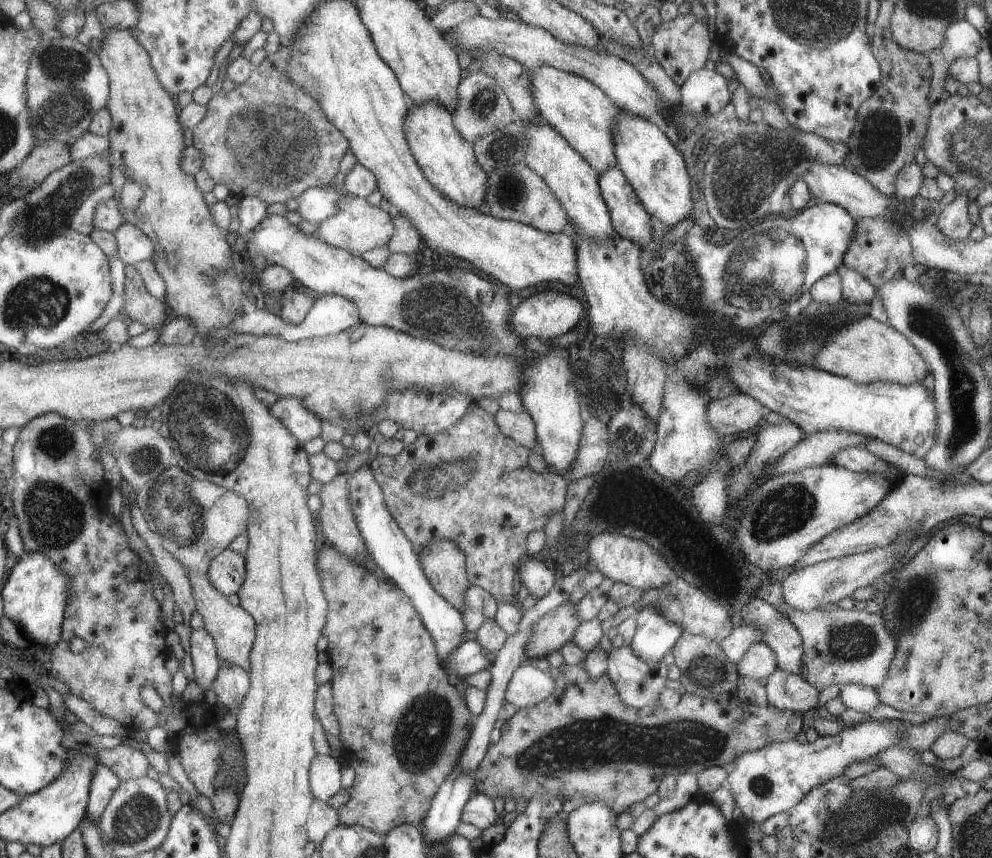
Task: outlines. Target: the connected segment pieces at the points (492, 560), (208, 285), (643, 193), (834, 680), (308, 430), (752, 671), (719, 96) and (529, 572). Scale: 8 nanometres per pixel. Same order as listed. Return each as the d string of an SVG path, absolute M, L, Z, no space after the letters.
M475 407L474 409L470 409L469 413L465 413L456 424L452 425L449 429L443 430L441 433L419 434L416 442L406 445L404 450L396 456L389 457L388 455L377 454L371 460L369 466L373 470L376 482L382 489L385 503L387 504L390 514L402 529L402 532L404 532L406 538L413 544L413 549L417 556L420 556L424 549L428 549L434 539L451 540L451 542L458 545L466 555L470 584L480 586L480 588L490 592L497 602L502 602L502 600L506 600L506 598L512 600L512 594L514 594L514 580L516 580L516 564L518 564L518 560L520 560L520 558L524 556L524 552L526 552L526 536L528 536L532 530L544 530L552 512L556 512L556 510L560 509L563 510L564 502L566 502L567 480L552 472L542 474L534 471L530 465L528 465L529 453L530 451L525 446L519 445L513 438L502 434L493 414L480 407Z
M114 29L113 32L108 35L108 38L104 38L104 42L101 48L101 59L103 60L105 67L109 70L111 76L111 93L112 98L108 108L113 114L113 129L111 132L111 143L113 148L113 184L116 187L116 198L120 201L122 206L122 212L124 213L125 220L137 226L152 240L155 244L154 254L152 255L152 262L158 274L162 277L162 280L166 283L166 292L164 301L167 304L167 308L170 308L170 312L174 318L187 318L190 322L193 322L196 326L196 341L198 339L204 342L224 342L218 340L207 340L207 335L218 327L230 324L230 321L236 320L239 316L234 316L229 313L224 307L223 302L220 300L218 293L215 291L215 279L219 275L221 269L230 269L233 265L232 262L232 250L224 238L224 234L218 230L216 223L214 222L211 208L204 201L204 193L198 188L194 176L186 174L181 167L181 158L186 150L186 130L182 128L180 119L178 118L180 112L180 106L178 103L178 97L174 93L167 91L157 78L157 73L153 69L151 58L147 50L140 44L138 38L136 38L132 29Z
M622 113L617 122L614 144L618 166L651 217L671 227L689 217L694 204L690 176L682 156L661 127L634 113Z
M814 609L809 613L792 613L789 616L789 621L798 629L803 640L802 678L818 690L821 691L833 684L846 683L858 683L876 688L889 674L889 666L897 652L897 640L893 638L885 626L884 615L881 614L881 611L869 614L865 610Z
M280 397L269 410L285 423L289 431L302 444L320 436L322 432L321 420L314 413L308 411L299 398Z
M756 641L738 660L737 671L742 677L760 680L771 675L776 667L777 656L771 646L762 641Z
M704 67L692 72L681 86L681 104L691 113L715 115L729 102L728 80Z
M533 557L523 562L518 572L522 574L520 586L525 585L529 594L536 599L545 597L556 584L555 572L550 572L550 566Z

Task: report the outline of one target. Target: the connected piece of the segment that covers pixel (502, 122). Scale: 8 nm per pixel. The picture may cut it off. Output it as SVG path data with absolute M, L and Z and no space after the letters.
M478 71L464 78L459 90L460 101L457 102L457 108L453 110L454 124L469 143L474 144L481 136L504 128L516 120L516 111L508 95L492 76Z

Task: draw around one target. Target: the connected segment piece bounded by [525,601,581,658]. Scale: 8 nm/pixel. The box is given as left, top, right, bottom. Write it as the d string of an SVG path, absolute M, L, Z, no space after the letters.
M566 601L555 611L544 615L527 642L525 656L546 658L547 654L556 652L566 641L573 638L576 628L581 623L576 603Z

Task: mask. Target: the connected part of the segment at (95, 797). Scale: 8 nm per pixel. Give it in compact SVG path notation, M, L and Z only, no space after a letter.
M102 762L98 765L91 789L88 817L100 819L123 782L123 778L119 777L106 763Z

